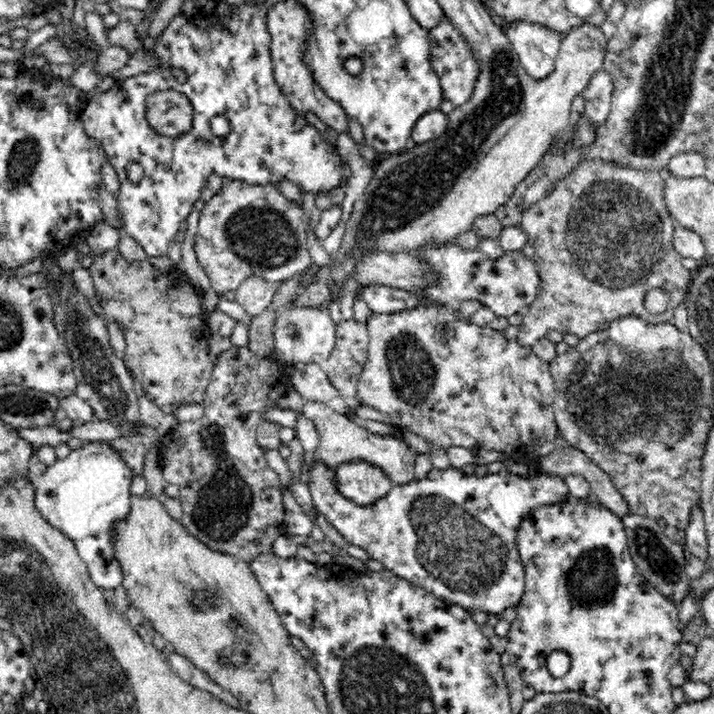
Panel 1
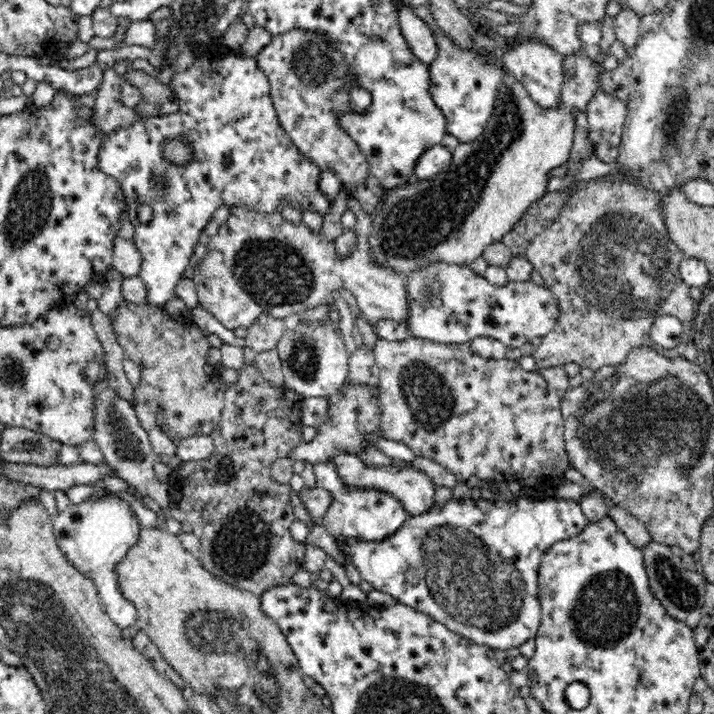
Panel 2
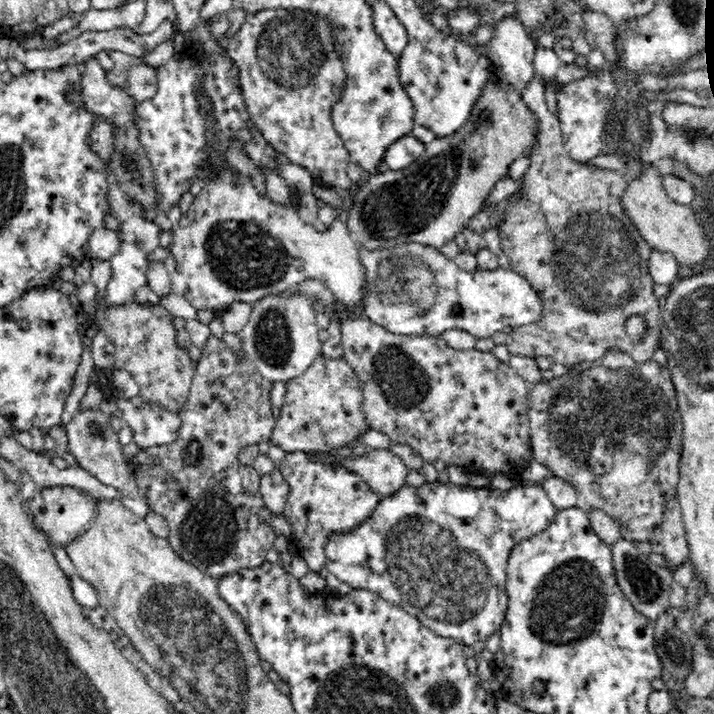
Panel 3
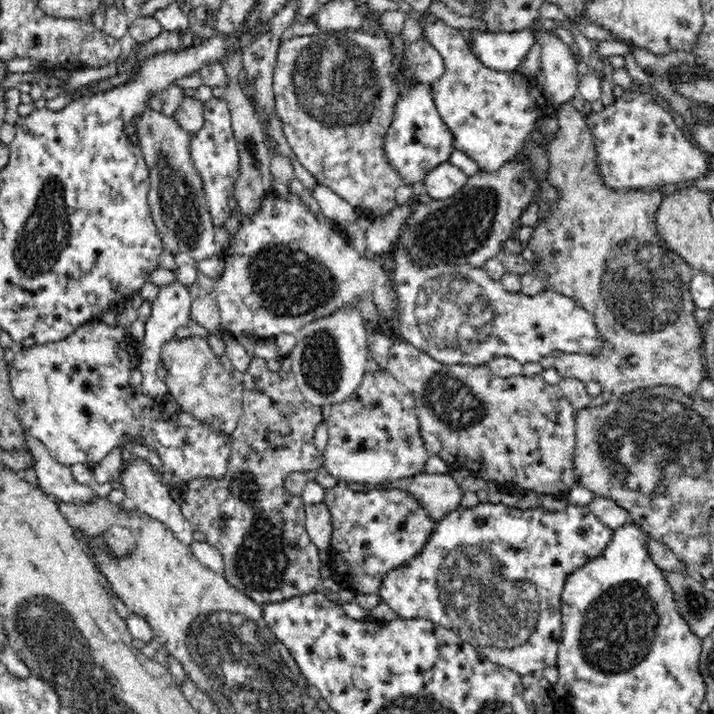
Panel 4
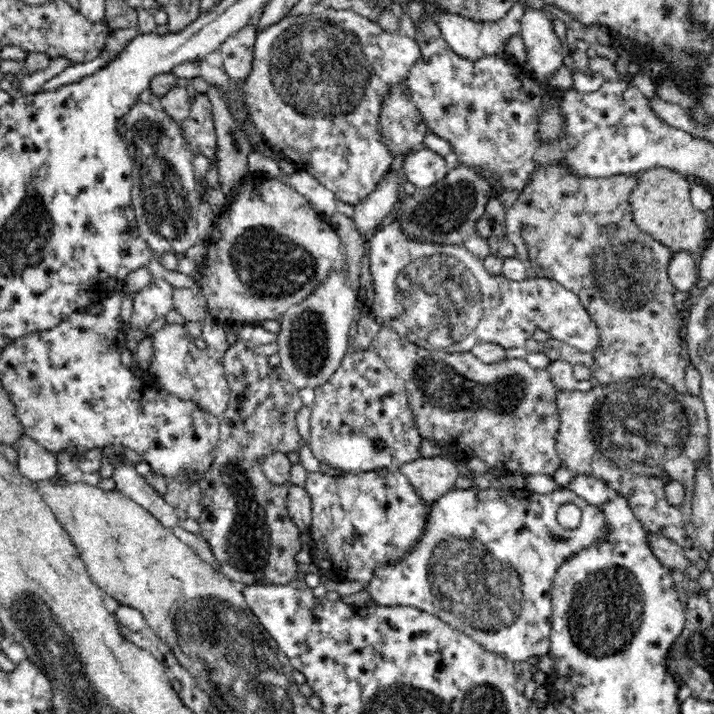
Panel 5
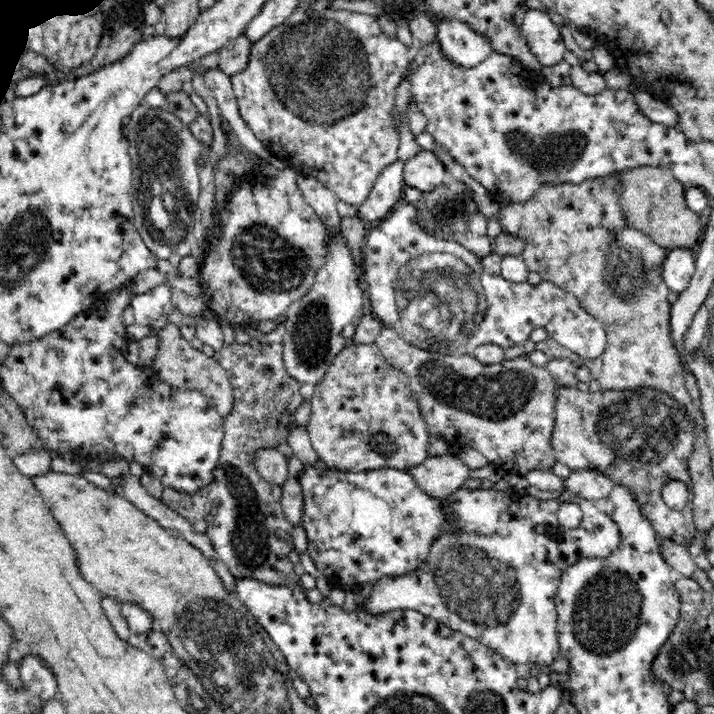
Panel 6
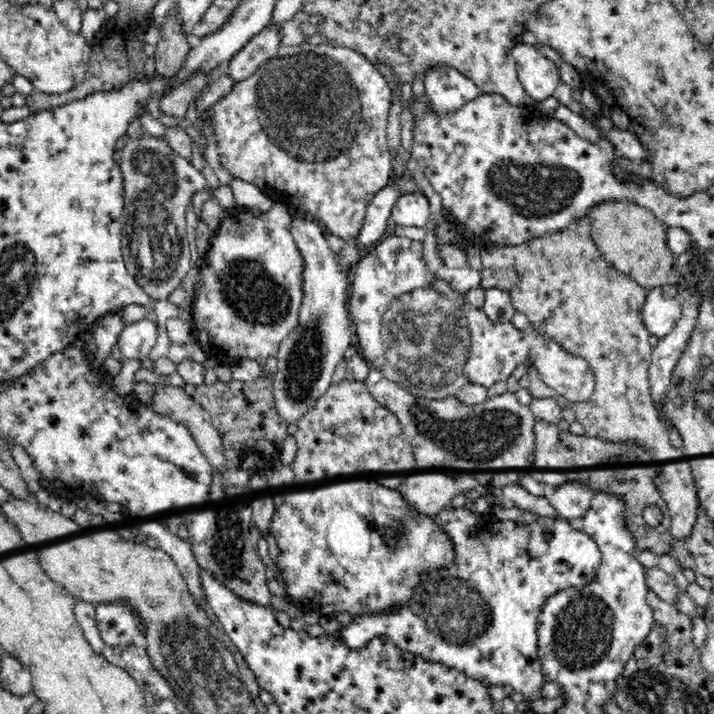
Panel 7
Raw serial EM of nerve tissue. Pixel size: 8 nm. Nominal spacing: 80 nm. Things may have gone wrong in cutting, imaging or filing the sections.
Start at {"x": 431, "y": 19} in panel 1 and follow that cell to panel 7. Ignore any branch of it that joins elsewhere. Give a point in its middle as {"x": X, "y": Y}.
{"x": 310, "y": 129}

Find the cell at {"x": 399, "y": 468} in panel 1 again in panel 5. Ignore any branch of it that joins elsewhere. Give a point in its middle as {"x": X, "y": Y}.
{"x": 432, "y": 476}

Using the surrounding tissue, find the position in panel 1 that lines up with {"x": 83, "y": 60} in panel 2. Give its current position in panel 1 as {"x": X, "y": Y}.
{"x": 77, "y": 20}

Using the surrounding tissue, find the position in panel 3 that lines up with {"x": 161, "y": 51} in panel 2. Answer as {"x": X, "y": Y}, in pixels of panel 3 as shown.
{"x": 138, "y": 33}

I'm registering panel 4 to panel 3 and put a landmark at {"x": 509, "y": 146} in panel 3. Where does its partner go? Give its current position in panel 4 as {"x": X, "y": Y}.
{"x": 553, "y": 171}

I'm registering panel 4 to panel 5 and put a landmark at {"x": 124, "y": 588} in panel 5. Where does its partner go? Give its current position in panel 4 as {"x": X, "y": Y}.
{"x": 138, "y": 600}

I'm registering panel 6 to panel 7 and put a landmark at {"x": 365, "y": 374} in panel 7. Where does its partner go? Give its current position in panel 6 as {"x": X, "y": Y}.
{"x": 380, "y": 333}

